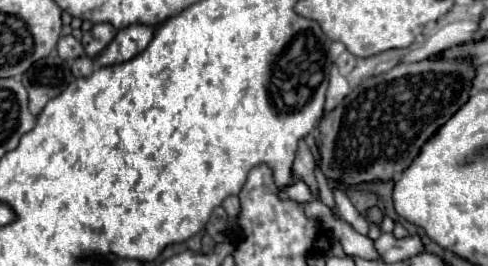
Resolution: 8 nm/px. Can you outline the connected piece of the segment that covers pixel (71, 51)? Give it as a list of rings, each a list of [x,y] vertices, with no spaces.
[[[71,35],[61,37],[57,49],[59,49],[59,57],[63,57],[63,59],[77,59],[77,57],[83,57],[85,55],[83,45],[77,39],[73,39]]]

